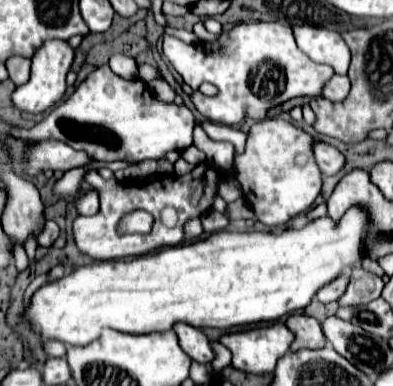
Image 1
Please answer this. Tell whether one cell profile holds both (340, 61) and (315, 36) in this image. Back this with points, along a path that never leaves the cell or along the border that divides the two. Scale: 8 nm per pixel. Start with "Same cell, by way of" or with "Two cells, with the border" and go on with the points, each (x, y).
Same cell, by way of (329, 48)

